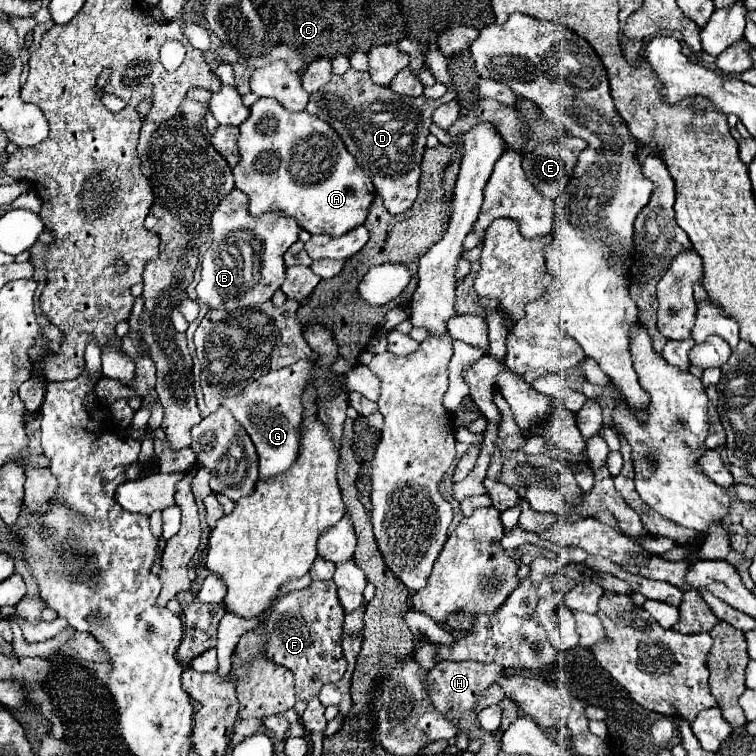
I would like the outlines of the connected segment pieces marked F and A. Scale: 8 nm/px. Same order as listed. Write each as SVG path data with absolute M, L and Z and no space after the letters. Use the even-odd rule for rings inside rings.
M312 581L306 589L290 591L278 597L270 615L262 615L258 629L246 631L238 645L236 657L244 663L252 663L258 655L290 669L294 673L296 699L308 703L316 697L326 683L336 683L346 671L346 659L342 655L342 623L344 611L336 597L334 581Z
M258 99L250 107L250 117L240 125L238 149L242 159L232 169L232 175L236 189L244 191L250 199L250 215L282 213L286 217L294 217L296 223L310 233L330 235L342 235L366 221L370 203L376 197L374 183L356 163L354 155L348 153L338 133L334 133L334 129L316 115L310 115L308 111L290 113L274 99Z

